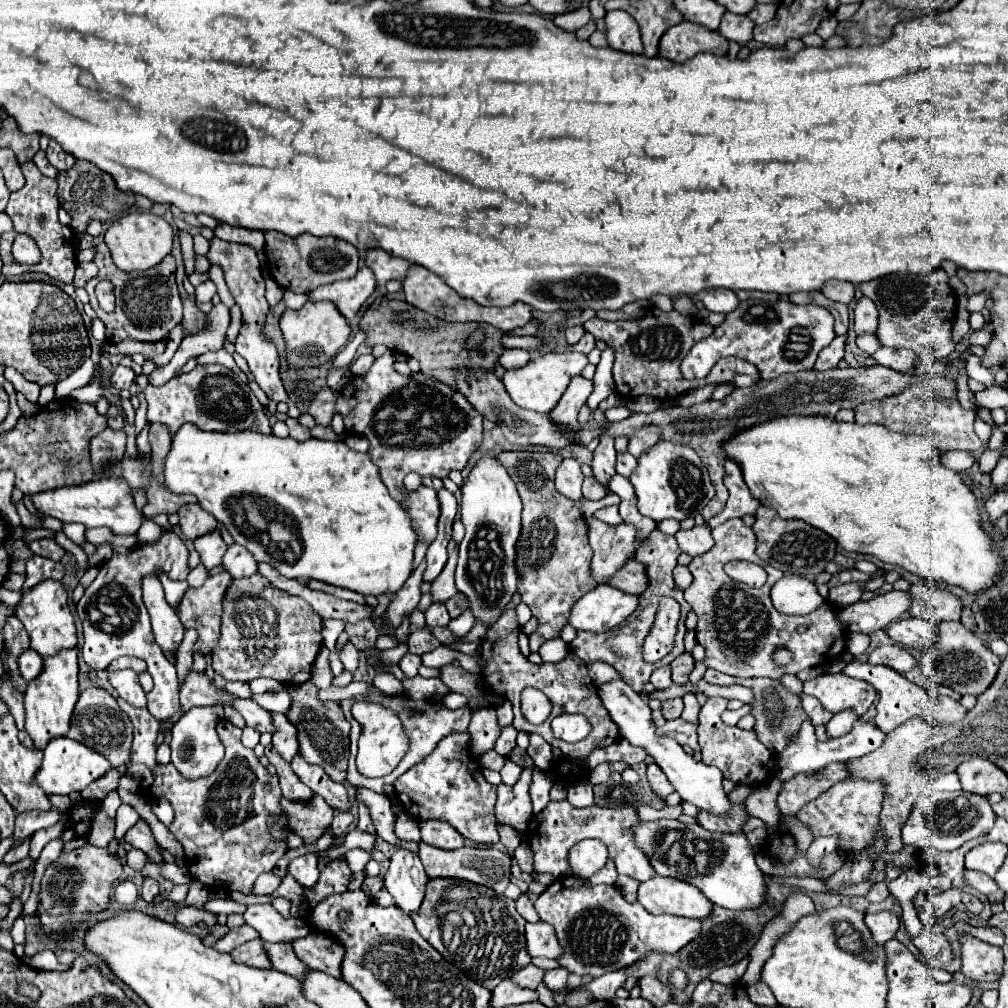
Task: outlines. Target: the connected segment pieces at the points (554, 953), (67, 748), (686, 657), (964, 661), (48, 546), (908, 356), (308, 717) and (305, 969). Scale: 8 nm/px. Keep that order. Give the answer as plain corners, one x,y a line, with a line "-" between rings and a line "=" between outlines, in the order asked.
545,922
527,924
525,926
525,938
527,938
527,950
529,950
531,958
543,956
543,958
557,960
561,956
559,940
557,940
557,936
549,924
545,924
=
55,738
45,748
43,766
37,772
37,782
47,794
71,794
87,788
93,780
107,774
109,768
111,768
109,760
105,760
105,756
101,756
99,752
93,752
85,744
75,742
71,738
=
685,652
679,658
675,658
671,662
671,678
673,678
673,684
685,686
687,680
689,680
689,674
693,670
693,664
695,664
695,660
693,660
693,656
689,652
=
943,622
939,626
939,646
935,652
939,654
931,654
929,660
921,660
919,668
923,672
923,676
927,676
935,686
949,686
959,694
971,694
975,698
979,698
995,680
1001,658
997,654
993,654
973,632
969,632
969,628
965,628
961,622
=
53,538
33,540
33,542
29,542
29,548
33,550
33,554
43,556
43,558
51,558
51,560
61,560
65,554
65,550
61,546
57,546
=
879,348
873,358
877,360
877,364
895,372
907,372
917,364
917,356
905,348
=
307,680
305,684
291,686
289,694
293,698
293,704
287,712
289,722
299,730
299,744
301,744
301,756
309,764
321,766
331,780
343,782
345,780
345,768
349,760
349,722
345,720
341,706
337,702
321,702
317,700
317,688
=
265,942
265,950
267,950
275,970
279,970
283,974
289,974
289,976
293,976
297,980
303,980
309,974
309,966
303,964
295,956
295,952
293,952
293,948
289,944
267,944

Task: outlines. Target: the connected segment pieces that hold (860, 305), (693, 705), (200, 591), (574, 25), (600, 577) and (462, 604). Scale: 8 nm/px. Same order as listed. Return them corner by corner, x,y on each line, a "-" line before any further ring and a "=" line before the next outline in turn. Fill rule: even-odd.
863,296
857,302
857,306
853,310
853,320
855,320
855,332
857,334
865,334
865,332
875,334
875,330
877,330
877,308
867,296
=
687,692
685,696
683,696
683,704
685,704
685,710
683,710
683,720
689,720
689,722
697,722
697,716
699,716
699,702
697,702
697,698
695,698
695,694
693,692
=
227,572
211,576
203,586
189,588
177,608
183,628
195,628
199,634
193,652
201,652
205,658
213,654
221,634
221,598
229,582
231,576
=
582,6
572,12
557,16
557,26
574,33
585,26
591,19
592,16
589,8
=
595,516
587,518
589,524
589,546
593,548
591,578
595,584
607,584
617,570
621,570
629,558
635,558
637,550
645,544
647,536
639,536
633,524
605,524
=
455,594
453,598
449,598
449,600
445,602
445,606
447,606
447,610
449,610
449,616
451,616
451,618
457,618
461,612
467,610
467,598
465,598
463,594

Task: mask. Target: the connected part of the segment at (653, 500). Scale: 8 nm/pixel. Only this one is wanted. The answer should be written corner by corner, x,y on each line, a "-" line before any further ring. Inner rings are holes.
659,440
653,448
649,448
649,452
641,454
637,468
633,470
633,476
629,480
635,486
639,512
655,522
661,522
665,518
695,518
715,496
709,472
697,452
693,452
693,448
685,448
685,444
673,444
667,440

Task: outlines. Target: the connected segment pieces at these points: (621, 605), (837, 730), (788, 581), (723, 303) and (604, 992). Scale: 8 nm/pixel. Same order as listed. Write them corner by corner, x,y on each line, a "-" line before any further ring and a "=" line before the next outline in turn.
597,586
573,604
569,624
575,630
609,632
627,620
639,604
639,596
619,592
613,586
=
843,710
843,712
835,714
829,720
829,724
825,726
827,728
827,738
839,738
839,736
847,734
853,728
855,720
857,720
857,716
853,714
853,710
=
783,576
771,588
771,602
783,614
809,614
825,600
819,596
817,586
803,576
=
709,288
693,296
693,300
701,300
707,310
711,312
721,312
727,314
739,306
739,298
735,296
733,290
727,288
=
627,968
623,970
615,970
615,972
607,972
599,978
595,978
591,984
587,984
587,990
597,998
597,1000
607,1000
611,1002
615,998
617,988
621,988
621,984
627,978

